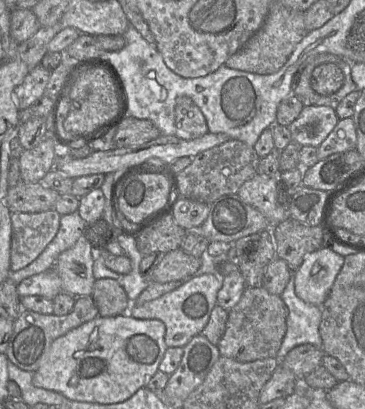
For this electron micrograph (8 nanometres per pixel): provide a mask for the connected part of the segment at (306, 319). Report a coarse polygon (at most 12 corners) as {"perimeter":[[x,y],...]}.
{"perimeter":[[295,271],[280,295],[288,309],[279,360],[294,347],[323,349],[321,307],[295,293]]}

